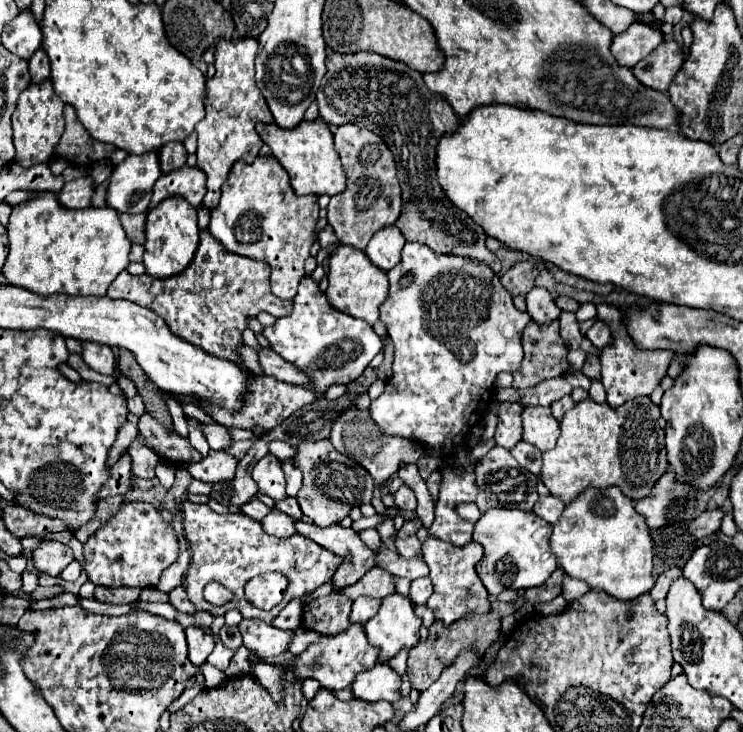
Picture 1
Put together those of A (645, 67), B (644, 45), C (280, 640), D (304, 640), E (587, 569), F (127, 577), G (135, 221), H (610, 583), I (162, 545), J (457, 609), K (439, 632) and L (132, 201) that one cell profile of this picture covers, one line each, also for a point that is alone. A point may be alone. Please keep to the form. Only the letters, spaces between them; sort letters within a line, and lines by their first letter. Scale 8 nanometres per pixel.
A
B
C
D
E H
F I
G
J
K
L

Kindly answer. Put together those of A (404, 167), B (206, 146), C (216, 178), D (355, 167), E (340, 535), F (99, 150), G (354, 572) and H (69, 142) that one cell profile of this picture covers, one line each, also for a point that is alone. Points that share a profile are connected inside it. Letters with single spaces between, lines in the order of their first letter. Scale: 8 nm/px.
A
B C
D
E G
F H

